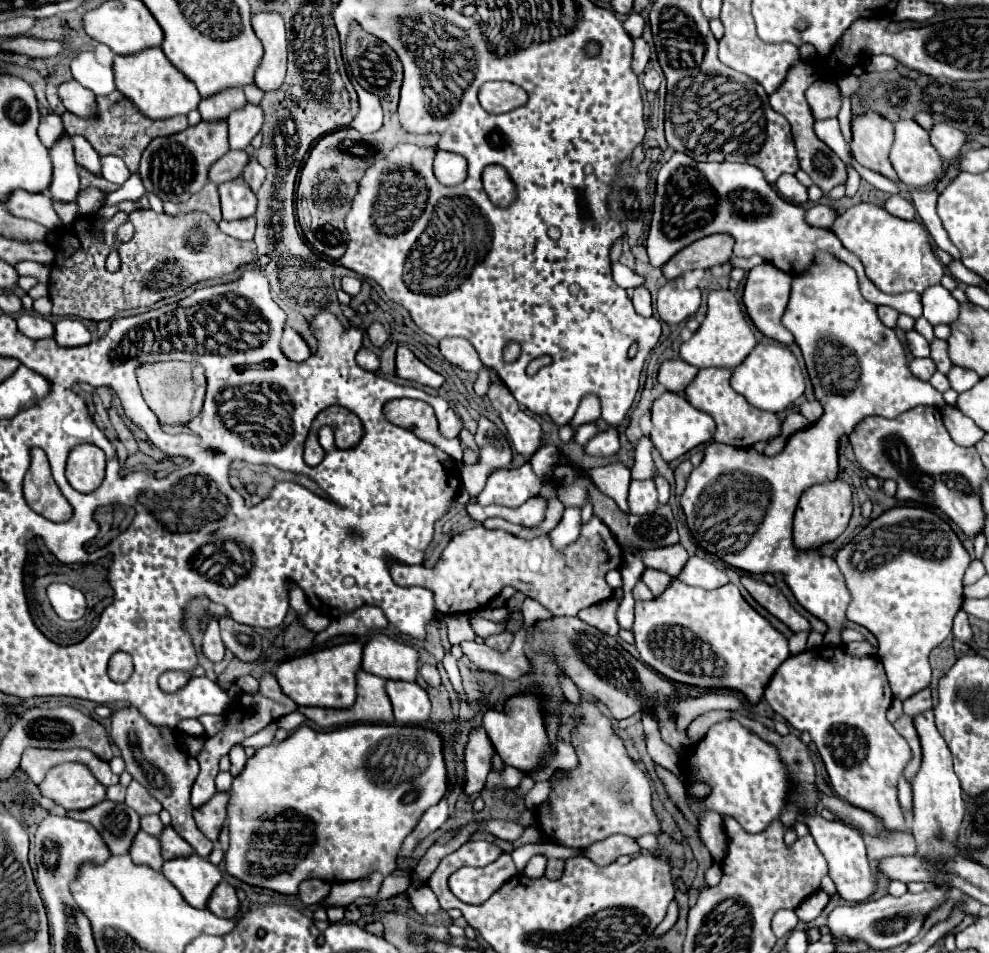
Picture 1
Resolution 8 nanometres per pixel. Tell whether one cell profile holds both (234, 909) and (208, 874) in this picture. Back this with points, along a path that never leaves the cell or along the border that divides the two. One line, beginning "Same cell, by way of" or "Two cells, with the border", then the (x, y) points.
Two cells, with the border (208, 908), (208, 901), (210, 901), (210, 897), (212, 896), (214, 889), (216, 889), (220, 881), (223, 881)

